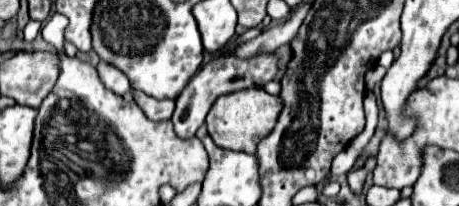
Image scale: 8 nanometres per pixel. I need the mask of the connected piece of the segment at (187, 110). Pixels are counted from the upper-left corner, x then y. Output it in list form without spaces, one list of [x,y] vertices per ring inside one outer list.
[[[257,54],[251,58],[237,58],[237,56],[223,56],[207,62],[185,86],[181,96],[177,98],[177,108],[173,112],[173,124],[179,138],[193,138],[199,126],[205,122],[207,112],[215,104],[215,100],[223,94],[231,94],[237,90],[245,90],[251,86],[263,86],[275,78],[279,70],[279,58],[275,54]]]

